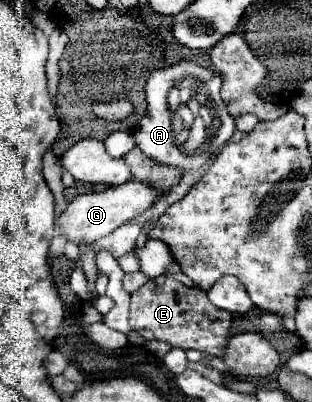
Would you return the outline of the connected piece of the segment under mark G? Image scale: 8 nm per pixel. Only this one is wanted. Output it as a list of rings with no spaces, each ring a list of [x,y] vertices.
[[[124,182],[120,186],[110,186],[102,192],[90,192],[90,194],[82,194],[76,196],[66,212],[60,216],[60,232],[68,236],[70,242],[78,244],[82,240],[94,244],[96,240],[108,236],[110,232],[114,232],[118,226],[128,224],[132,218],[140,216],[142,212],[146,212],[150,206],[154,206],[166,192],[160,192],[156,188],[152,188],[150,184],[142,184],[142,182]]]

